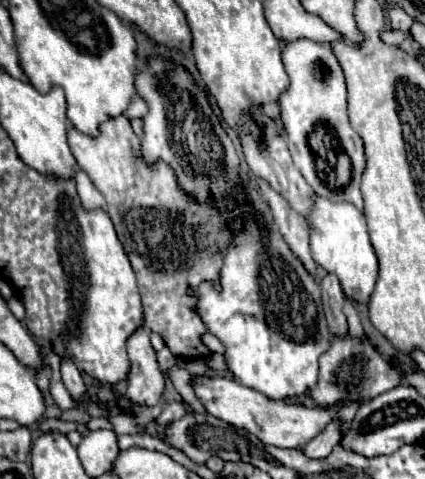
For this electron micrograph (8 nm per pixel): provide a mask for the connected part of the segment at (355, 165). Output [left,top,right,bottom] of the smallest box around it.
[280,40,366,210]

